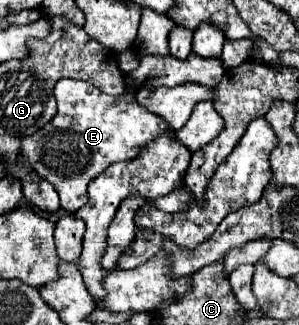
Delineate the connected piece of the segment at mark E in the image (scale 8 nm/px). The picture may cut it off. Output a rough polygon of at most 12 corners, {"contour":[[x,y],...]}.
{"contour":[[61,78],[57,116],[21,138],[61,208],[87,184],[175,138],[133,92]]}

